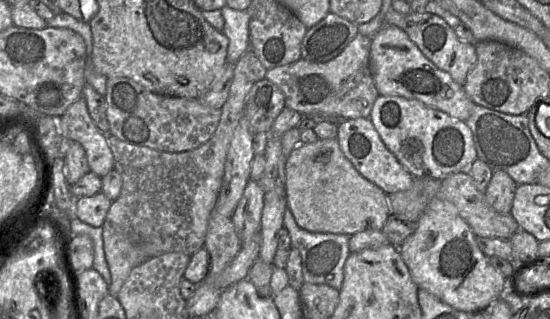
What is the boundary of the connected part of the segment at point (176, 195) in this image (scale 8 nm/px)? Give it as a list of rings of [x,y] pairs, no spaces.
[[[252,49],[241,56],[235,66],[229,97],[222,107],[219,125],[212,137],[196,149],[164,152],[130,144],[107,135],[114,159],[114,169],[122,178],[121,193],[112,202],[102,225],[104,252],[111,274],[108,294],[117,297],[131,270],[151,257],[170,252],[180,252],[191,257],[204,247],[209,218],[222,186],[230,143],[240,119],[245,115],[246,98],[252,87],[266,78],[267,71]]]

